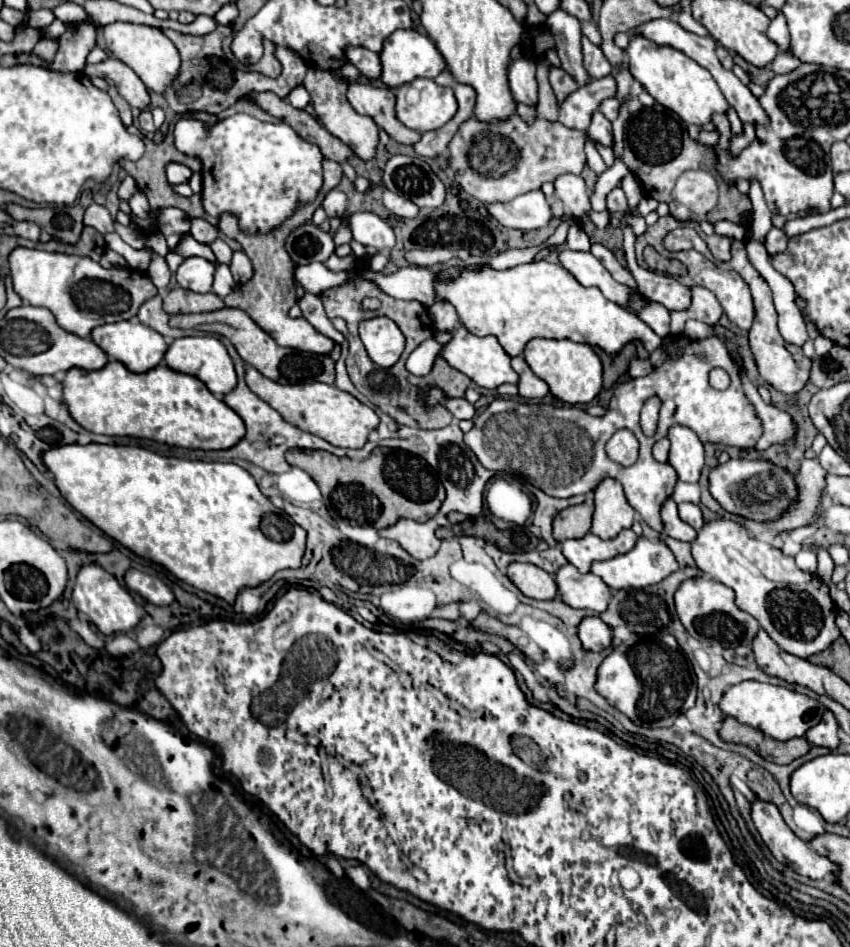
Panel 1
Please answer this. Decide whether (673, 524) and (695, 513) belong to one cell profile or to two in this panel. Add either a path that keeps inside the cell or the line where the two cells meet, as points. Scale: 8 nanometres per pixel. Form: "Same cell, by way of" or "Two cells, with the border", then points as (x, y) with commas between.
Two cells, with the border (679, 505), (678, 512), (680, 513), (680, 518), (690, 524), (697, 533)

